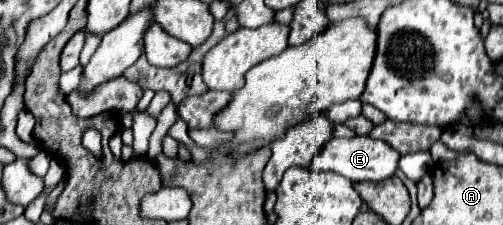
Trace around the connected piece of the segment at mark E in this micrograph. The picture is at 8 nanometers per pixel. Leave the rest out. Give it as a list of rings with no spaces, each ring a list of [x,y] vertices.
[[[354,136],[354,138],[332,138],[328,140],[312,158],[310,170],[312,172],[334,172],[340,176],[346,176],[352,182],[362,182],[362,180],[386,180],[394,176],[398,168],[398,158],[400,154],[390,148],[382,140],[372,140],[370,136]]]

